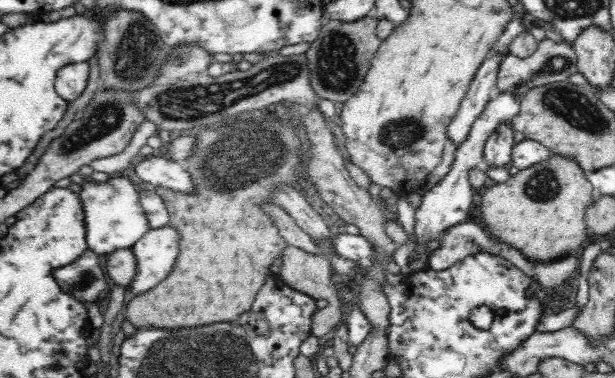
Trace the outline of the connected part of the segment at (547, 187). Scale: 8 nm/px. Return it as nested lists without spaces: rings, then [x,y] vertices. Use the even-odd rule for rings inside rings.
[[[552,154],[484,192],[481,212],[486,230],[533,262],[552,262],[574,254],[587,242],[585,216],[595,196],[576,160]]]

